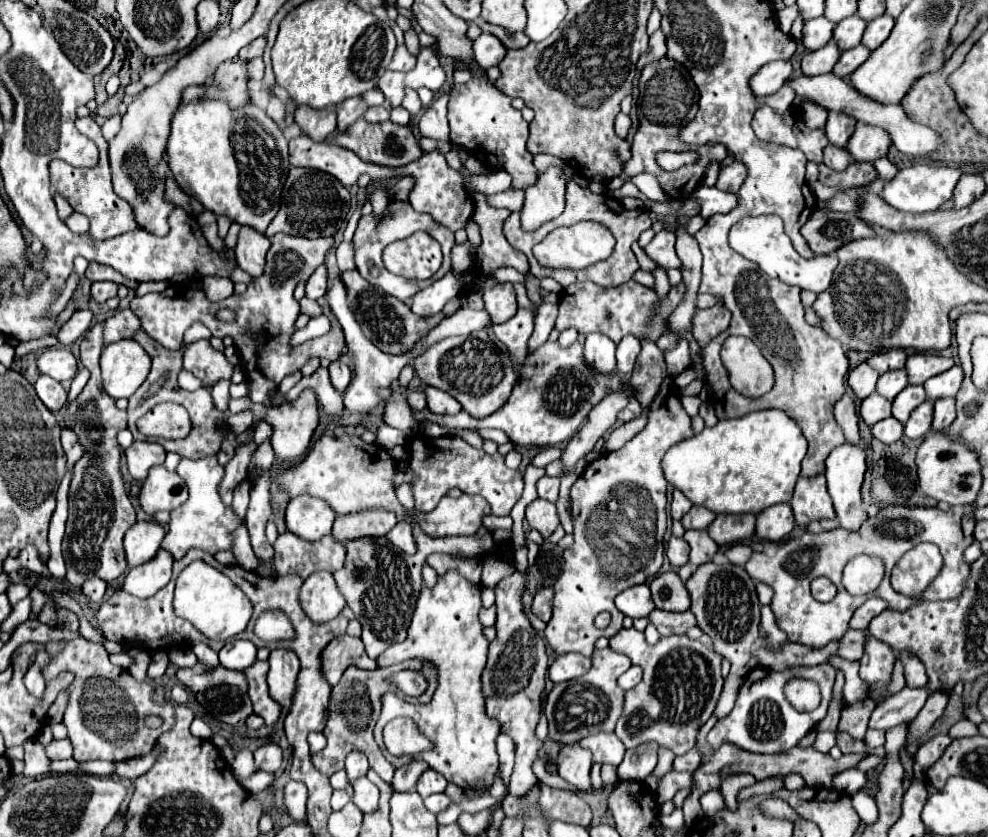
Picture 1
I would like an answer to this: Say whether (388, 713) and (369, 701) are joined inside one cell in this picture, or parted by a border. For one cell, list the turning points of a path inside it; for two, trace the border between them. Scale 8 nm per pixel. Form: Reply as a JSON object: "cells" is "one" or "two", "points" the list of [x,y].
{"cells":"two","points":[[393,690],[387,692],[382,699],[381,713],[373,736],[375,742],[380,746],[384,757],[395,768]]}

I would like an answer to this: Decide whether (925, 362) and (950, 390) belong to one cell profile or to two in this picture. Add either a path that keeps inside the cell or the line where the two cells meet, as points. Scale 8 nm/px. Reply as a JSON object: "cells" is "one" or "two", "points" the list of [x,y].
{"cells":"two","points":[[923,386],[923,384],[928,379],[930,379],[930,377],[942,374],[944,371],[950,370],[950,367],[953,367],[955,365]]}

